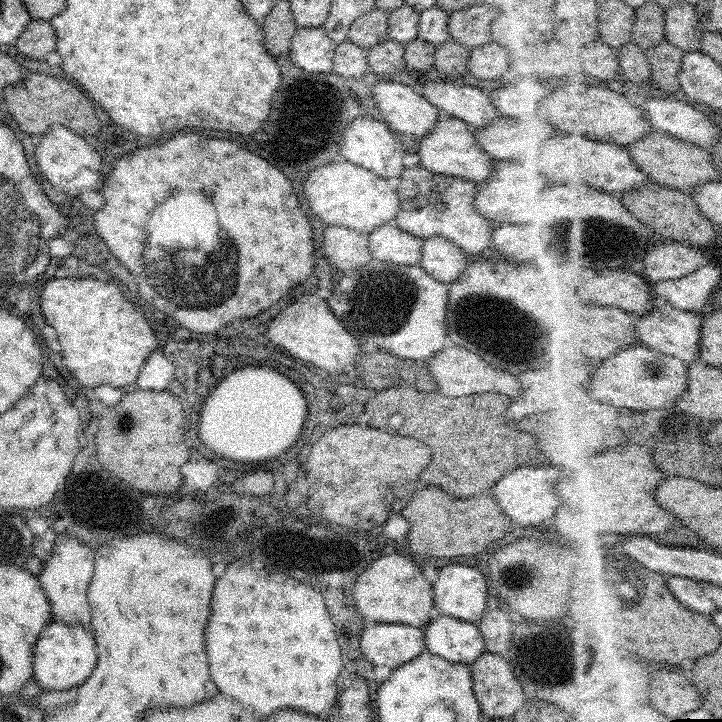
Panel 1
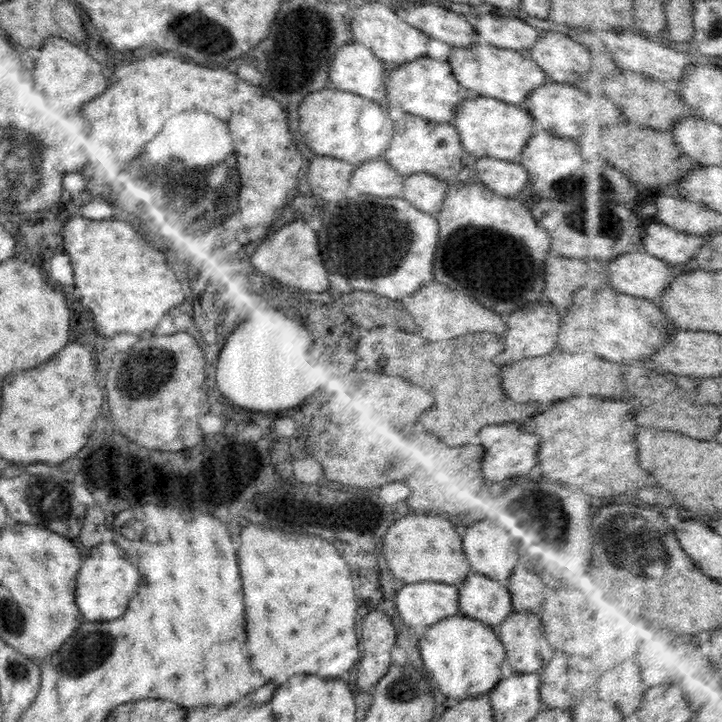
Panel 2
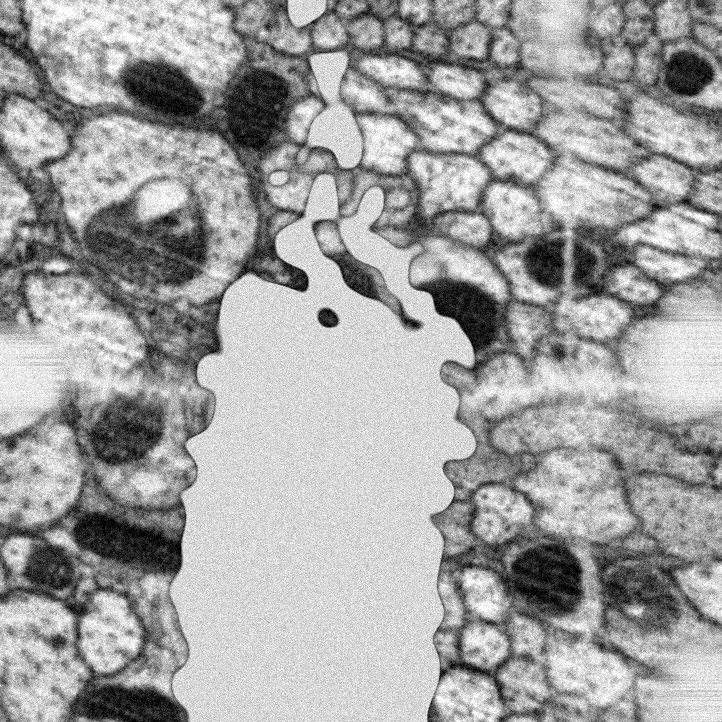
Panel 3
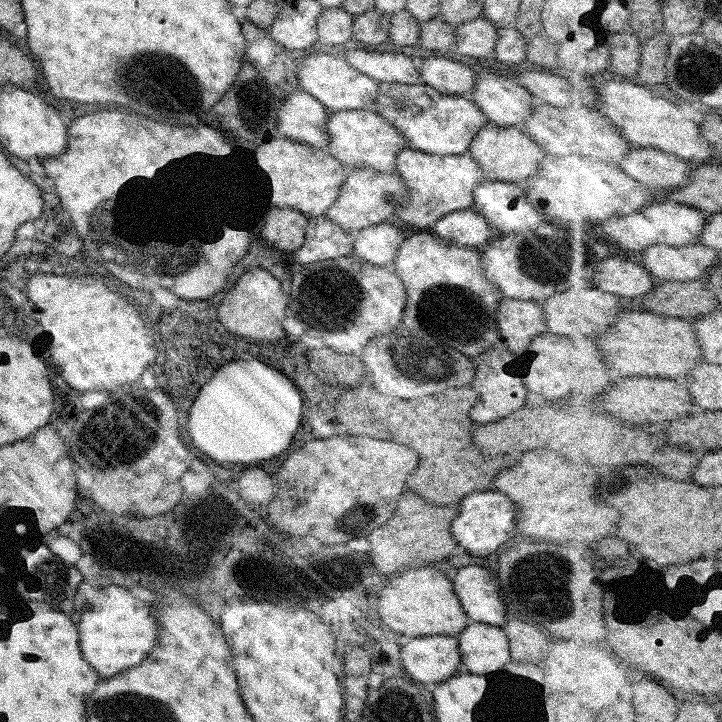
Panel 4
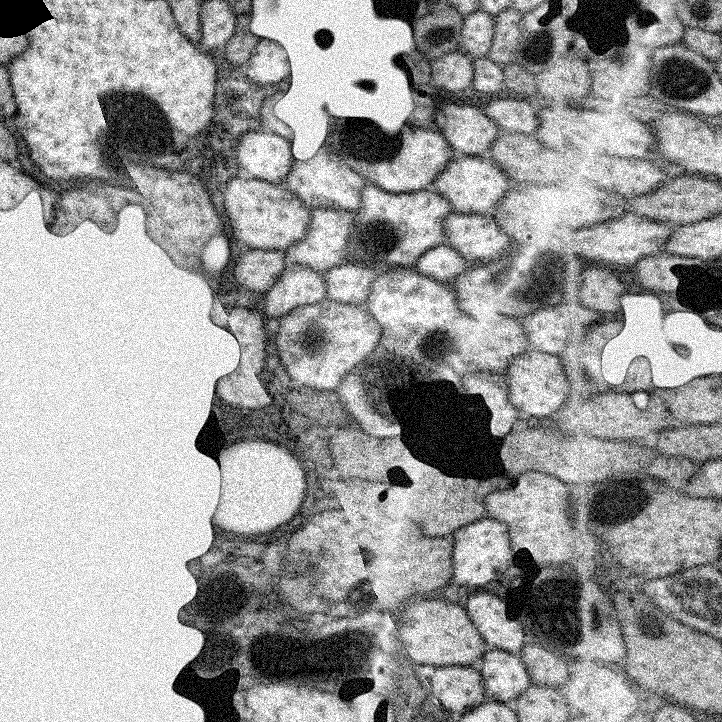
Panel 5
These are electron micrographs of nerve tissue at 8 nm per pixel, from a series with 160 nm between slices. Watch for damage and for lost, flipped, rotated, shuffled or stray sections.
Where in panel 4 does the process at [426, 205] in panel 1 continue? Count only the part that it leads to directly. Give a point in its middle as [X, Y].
[368, 198]

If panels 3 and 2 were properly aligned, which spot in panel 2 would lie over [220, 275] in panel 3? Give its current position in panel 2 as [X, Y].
[243, 214]

